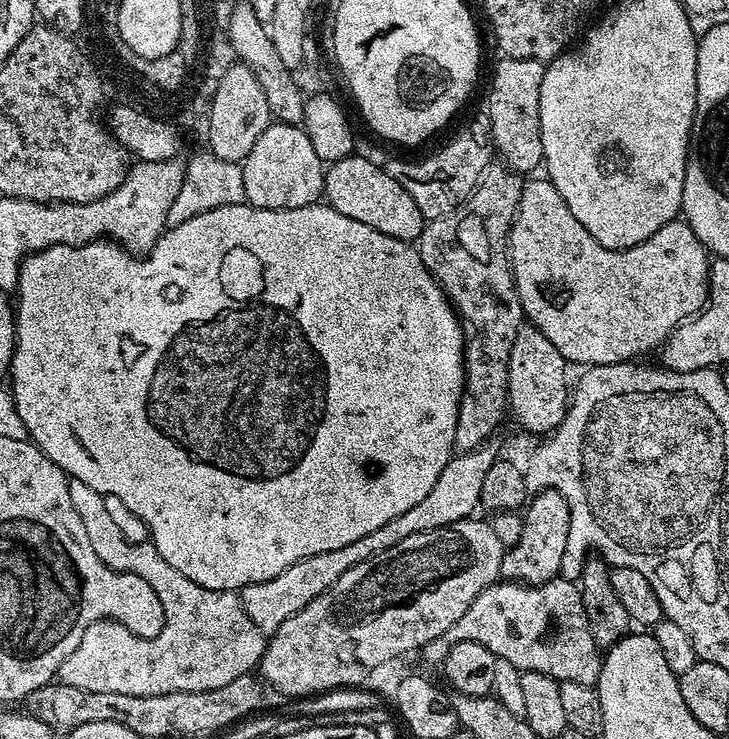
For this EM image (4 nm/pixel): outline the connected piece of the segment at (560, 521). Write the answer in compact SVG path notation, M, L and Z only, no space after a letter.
M553 488L537 491L529 499L522 515L522 538L518 538L518 546L505 551L500 580L535 586L557 579L560 576L562 554L566 554L566 538L570 534L570 510L566 506L566 500Z

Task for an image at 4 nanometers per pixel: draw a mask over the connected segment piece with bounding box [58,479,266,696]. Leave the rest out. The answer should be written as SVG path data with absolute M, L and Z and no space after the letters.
M69 479L68 489L70 490L70 503L78 513L78 518L82 518L82 526L86 526L86 534L90 537L90 546L94 546L94 554L98 554L98 558L102 558L102 562L107 568L112 568L115 572L134 574L137 581L144 583L145 580L152 587L153 593L151 595L162 602L164 625L160 632L149 635L150 638L147 640L144 636L135 636L131 632L133 629L127 624L117 624L114 620L99 620L97 624L90 626L90 630L86 630L86 634L82 634L82 642L78 646L78 650L74 650L74 654L70 654L70 658L66 658L66 662L62 662L58 673L59 683L66 686L78 686L78 690L90 690L102 694L130 694L131 696L154 696L156 694L174 694L175 692L205 692L206 690L218 690L222 686L230 686L230 682L234 682L234 678L249 675L259 665L260 659L264 656L266 636L265 633L258 630L258 626L254 626L254 622L250 622L250 618L246 618L246 610L242 610L240 598L236 592L215 592L206 586L198 586L198 582L190 582L190 578L186 578L186 574L178 574L178 570L174 570L174 566L170 566L170 562L166 562L166 558L162 558L162 554L158 554L158 550L151 542L131 544L124 537L123 530L112 521L112 516L108 513L109 501L90 486L86 486L86 482Z

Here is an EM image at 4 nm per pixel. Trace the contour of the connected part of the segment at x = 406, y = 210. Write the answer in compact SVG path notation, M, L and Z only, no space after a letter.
M353 154L341 160L331 161L324 173L324 195L329 208L338 210L338 214L346 214L346 218L354 218L354 222L366 222L374 230L382 230L382 234L390 234L390 238L419 241L426 223L422 210L418 210L414 198L390 178L387 167L375 164L364 156Z

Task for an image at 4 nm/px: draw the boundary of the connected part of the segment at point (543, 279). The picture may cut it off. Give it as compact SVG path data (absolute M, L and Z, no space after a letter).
M547 178L531 180L529 179L525 183L522 198L518 202L518 210L512 218L512 228L508 232L508 263L512 266L512 280L516 283L516 293L527 323L533 324L538 331L546 334L546 338L550 338L550 342L554 342L554 346L558 346L558 354L562 354L569 365L595 366L598 364L626 364L635 361L637 359L635 356L644 356L647 352L654 351L656 347L657 351L684 321L692 319L707 304L710 287L708 282L710 253L704 247L704 243L694 234L694 230L690 230L690 226L685 224L683 219L677 218L666 222L666 226L662 226L662 230L650 234L650 238L646 238L646 242L633 248L623 250L607 248L599 244L589 234L586 226L582 226L582 222L578 222L578 218L574 218L574 214L570 214L570 206L566 206L566 202L562 202L562 194L558 194L558 190L551 180Z

